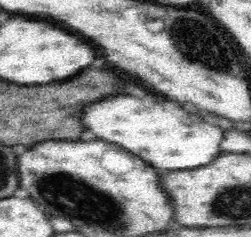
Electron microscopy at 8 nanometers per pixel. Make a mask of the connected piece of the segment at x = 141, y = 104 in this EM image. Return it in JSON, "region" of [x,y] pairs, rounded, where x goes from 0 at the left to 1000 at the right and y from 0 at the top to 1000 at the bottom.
{"region":[[[478,397],[410,418],[351,447],[331,519],[394,591],[486,616],[494,633],[598,679],[614,705],[645,713],[773,713],[857,684],[900,646],[876,629],[892,586],[892,544],[876,527],[837,527],[805,494],[773,485],[773,460],[725,460],[693,426],[653,426],[645,409],[558,409]]]}

